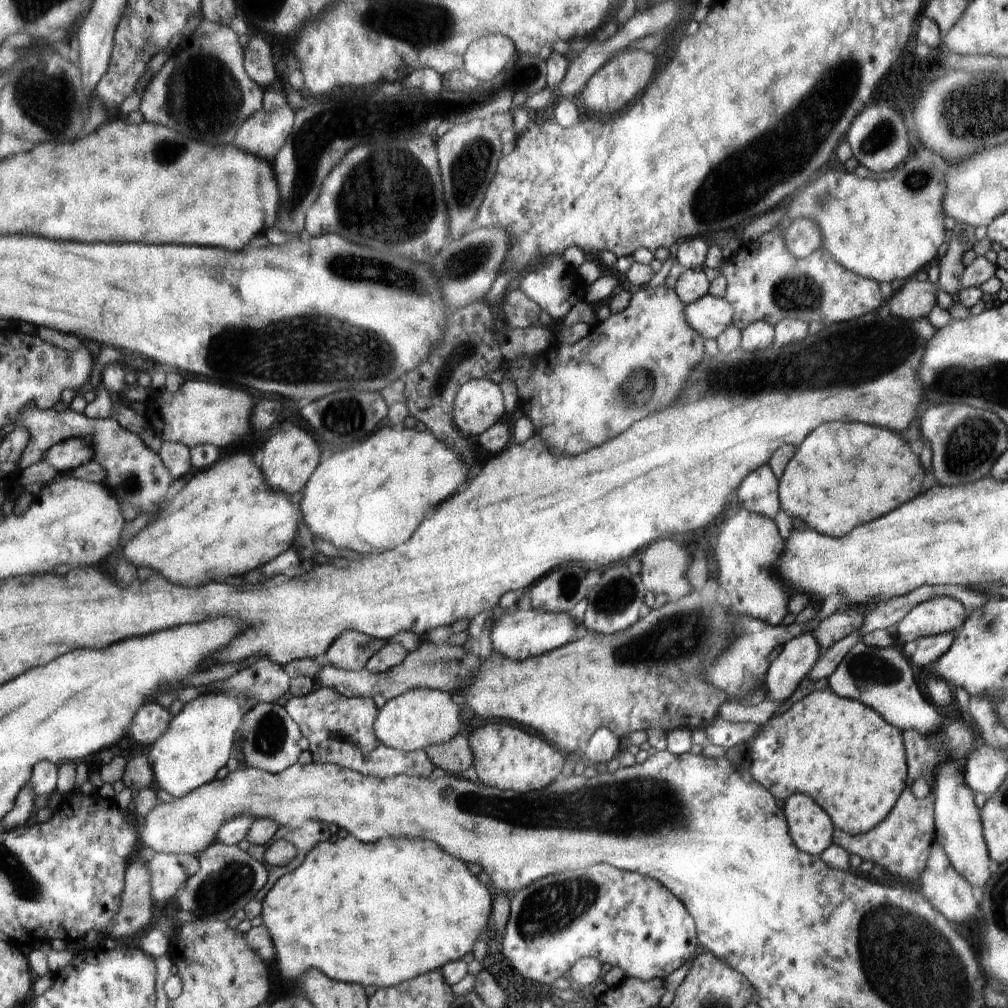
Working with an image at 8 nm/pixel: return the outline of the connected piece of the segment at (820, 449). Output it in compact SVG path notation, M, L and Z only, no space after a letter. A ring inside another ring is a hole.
M842 422L816 428L816 432L804 440L804 448L795 452L794 458L779 477L779 500L784 512L806 522L810 529L831 537L846 536L860 522L880 518L900 504L912 500L920 492L924 480L924 468L920 466L918 456L910 450L910 446L896 432L878 426L856 422L846 424L846 446L854 448L856 458L852 458L850 450L850 460L840 460L838 448L834 452L830 448L832 444L838 444L836 438L842 434L838 424ZM844 480L846 488L834 488L844 486Z

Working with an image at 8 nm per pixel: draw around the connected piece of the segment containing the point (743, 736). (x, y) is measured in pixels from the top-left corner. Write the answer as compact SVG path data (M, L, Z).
M716 718L705 728L707 744L716 744L725 750L732 746L754 740L764 726L756 723L733 723Z

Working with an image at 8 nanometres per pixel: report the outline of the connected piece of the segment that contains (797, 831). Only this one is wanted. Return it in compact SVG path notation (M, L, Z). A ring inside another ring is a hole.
M804 793L790 795L784 804L791 839L804 852L820 855L830 846L835 832L828 812Z

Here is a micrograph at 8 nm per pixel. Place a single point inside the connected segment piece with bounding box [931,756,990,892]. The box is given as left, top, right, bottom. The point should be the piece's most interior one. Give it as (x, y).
(958, 830)

